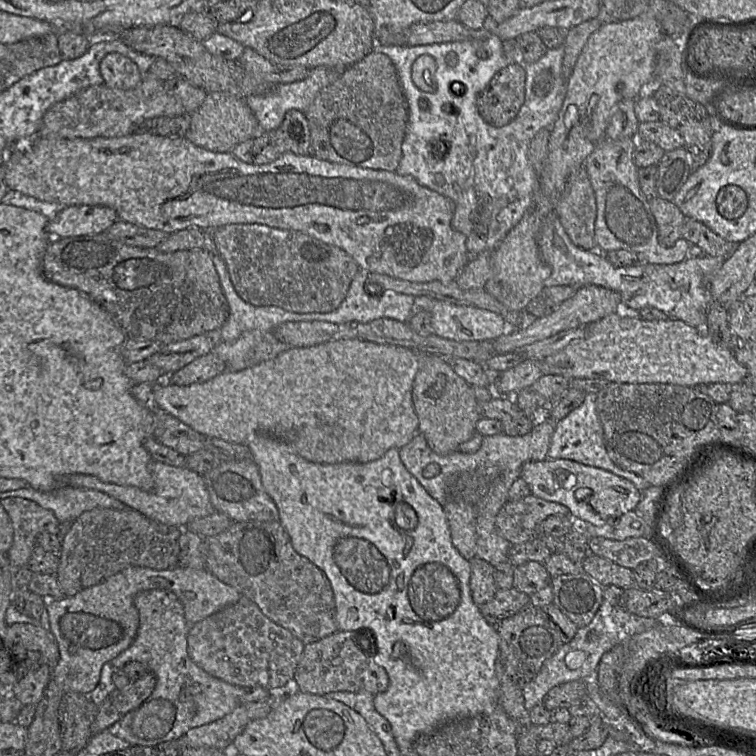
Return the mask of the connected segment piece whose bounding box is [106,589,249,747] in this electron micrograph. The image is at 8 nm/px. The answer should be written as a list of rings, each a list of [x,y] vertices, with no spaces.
[[[152,589],[139,592],[134,598],[139,613],[137,634],[131,645],[113,658],[110,663],[116,669],[122,669],[128,662],[140,662],[156,678],[152,694],[136,709],[125,714],[106,730],[127,741],[130,746],[156,747],[183,736],[189,730],[217,721],[233,712],[241,703],[240,698],[246,690],[216,678],[197,664],[188,655],[187,635],[190,624],[184,614],[183,605],[177,596],[168,590]]]

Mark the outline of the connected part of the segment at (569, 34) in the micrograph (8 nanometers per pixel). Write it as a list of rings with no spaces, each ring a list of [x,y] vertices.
[[[593,18],[565,31],[562,61],[562,72],[565,78],[569,78],[572,74],[577,59],[588,38],[601,26],[602,23],[597,18]]]

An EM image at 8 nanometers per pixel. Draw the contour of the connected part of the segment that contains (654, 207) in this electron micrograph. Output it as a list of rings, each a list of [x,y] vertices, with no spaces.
[[[657,197],[650,202],[650,208],[658,227],[658,241],[662,247],[671,248],[682,238],[686,217],[673,201]]]

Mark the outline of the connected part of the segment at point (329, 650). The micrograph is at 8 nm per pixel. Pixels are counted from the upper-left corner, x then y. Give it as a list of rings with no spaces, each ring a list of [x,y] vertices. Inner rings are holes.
[[[340,631],[311,644],[306,644],[302,658],[293,677],[293,689],[303,693],[324,696],[331,692],[383,693],[389,686],[386,670],[373,657],[375,651],[364,634],[356,631]]]

